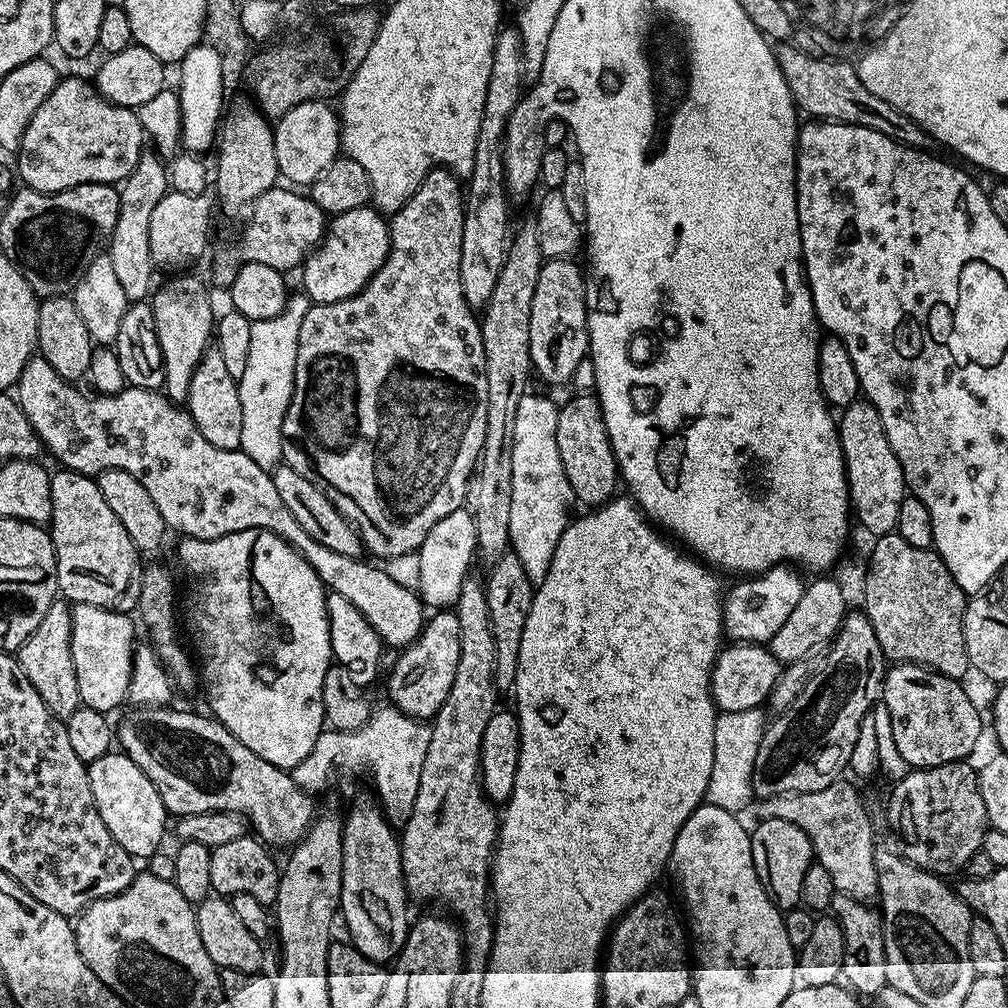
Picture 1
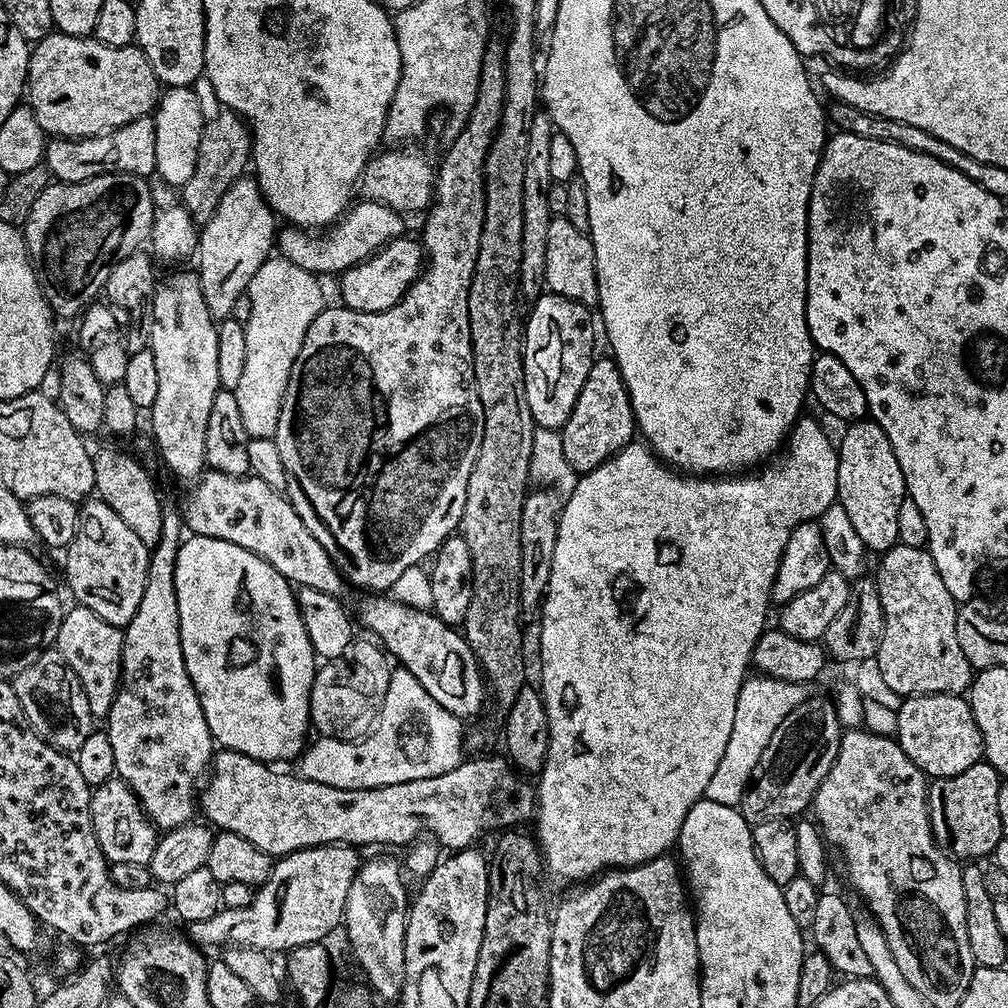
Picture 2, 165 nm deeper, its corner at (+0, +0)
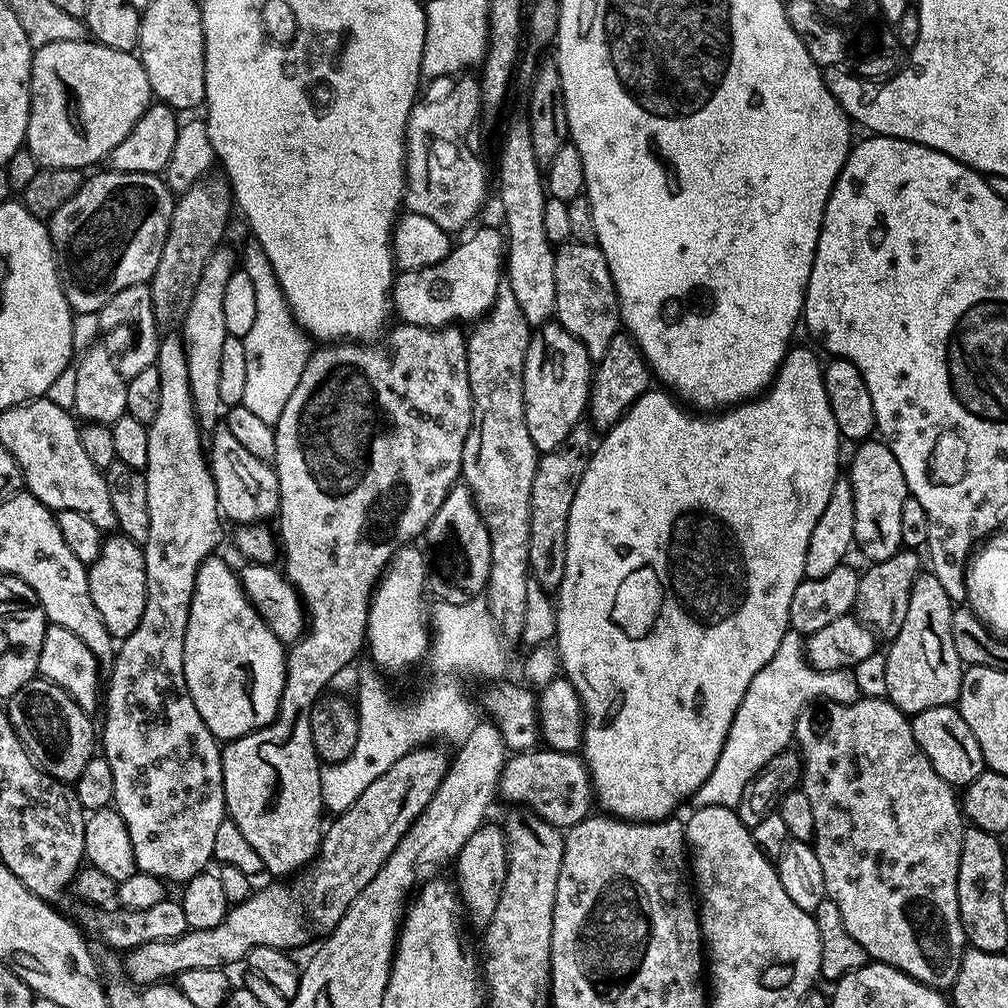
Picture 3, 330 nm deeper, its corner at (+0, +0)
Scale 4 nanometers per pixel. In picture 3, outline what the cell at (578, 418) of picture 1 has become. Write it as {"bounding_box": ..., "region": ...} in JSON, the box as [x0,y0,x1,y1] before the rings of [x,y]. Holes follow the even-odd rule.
{"bounding_box":[586,330,654,430],"region":[[[621,330],[610,338],[610,346],[606,346],[606,354],[595,365],[592,374],[592,390],[588,394],[588,406],[586,409],[587,419],[593,429],[607,430],[613,428],[616,423],[628,411],[643,392],[649,391],[654,377],[640,355],[640,349],[636,347],[635,340],[628,335],[627,331]]]}

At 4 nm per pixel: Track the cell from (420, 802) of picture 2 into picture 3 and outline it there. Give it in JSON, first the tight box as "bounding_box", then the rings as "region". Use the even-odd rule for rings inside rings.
{"bounding_box":[498,746,594,830],"region":[[[547,746],[537,747],[531,752],[518,752],[505,759],[498,796],[501,801],[509,800],[509,805],[528,808],[561,830],[573,828],[594,808],[592,778],[587,764],[577,753],[555,752]]]}

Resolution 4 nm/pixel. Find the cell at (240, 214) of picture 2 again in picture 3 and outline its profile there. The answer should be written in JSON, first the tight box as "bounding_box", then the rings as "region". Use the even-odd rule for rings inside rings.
{"bounding_box":[182,246,238,430],"region":[[[221,246],[212,253],[206,262],[206,270],[202,270],[202,278],[198,282],[198,290],[194,290],[194,298],[190,302],[190,310],[182,321],[182,339],[186,366],[190,374],[190,390],[196,411],[196,419],[201,429],[211,430],[221,423],[225,404],[218,394],[218,369],[222,363],[222,342],[226,342],[226,314],[222,310],[222,297],[226,295],[226,282],[230,282],[230,274],[237,271],[238,256],[227,246]]]}

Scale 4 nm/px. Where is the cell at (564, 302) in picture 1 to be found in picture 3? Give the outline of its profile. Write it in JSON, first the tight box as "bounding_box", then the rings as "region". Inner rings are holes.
{"bounding_box":[524,322,594,454],"region":[[[549,322],[539,325],[533,331],[532,341],[528,344],[526,350],[526,362],[524,363],[524,409],[526,410],[526,430],[530,430],[530,442],[534,442],[537,453],[543,454],[554,450],[566,438],[566,434],[570,434],[570,430],[574,430],[574,426],[581,423],[582,417],[585,415],[588,406],[588,394],[592,390],[592,374],[594,371],[594,362],[586,354],[586,346],[582,346],[582,342],[578,342],[578,338],[574,338],[574,334],[570,334],[561,324]]]}

